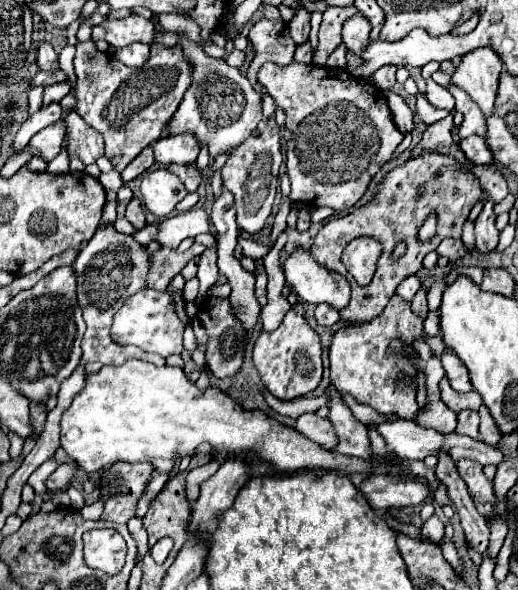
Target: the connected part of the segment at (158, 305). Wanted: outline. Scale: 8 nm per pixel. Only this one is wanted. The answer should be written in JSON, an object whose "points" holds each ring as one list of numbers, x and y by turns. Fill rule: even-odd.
{"points":[[143,289,133,299,127,299,113,317,111,337,119,345,135,345,143,351,159,353,161,357,181,355,183,351,183,323,175,313,175,301,167,291]]}

